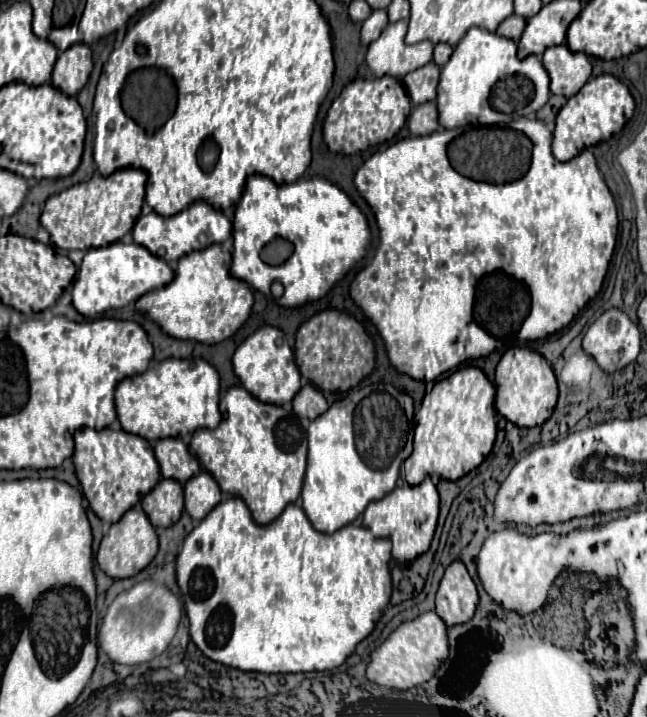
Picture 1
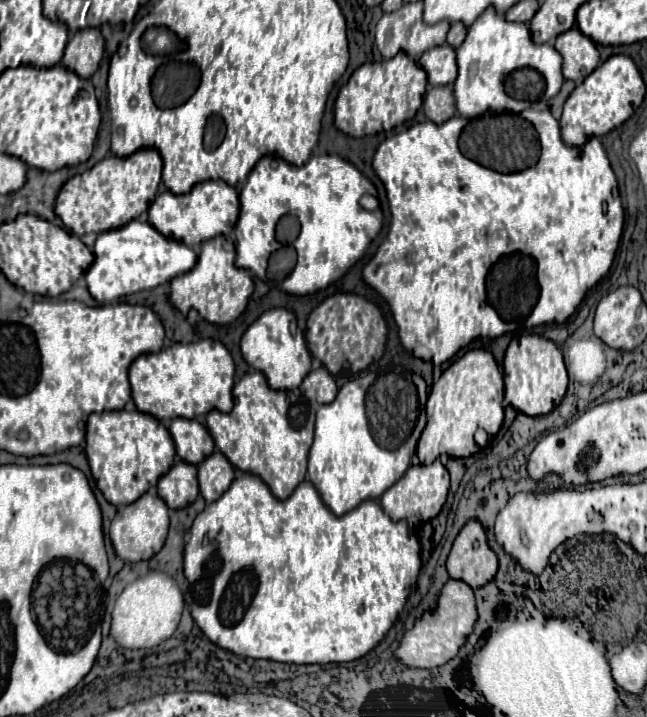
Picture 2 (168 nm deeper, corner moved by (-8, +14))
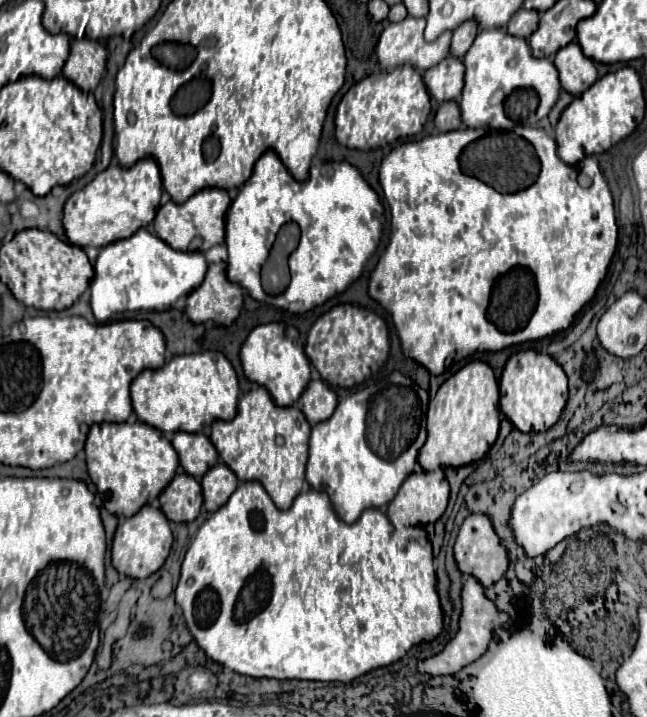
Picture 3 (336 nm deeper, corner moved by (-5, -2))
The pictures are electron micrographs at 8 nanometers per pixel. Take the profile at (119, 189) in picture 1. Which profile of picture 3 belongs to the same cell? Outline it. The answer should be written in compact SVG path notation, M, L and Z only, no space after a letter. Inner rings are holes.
M143 158L137 164L133 164L131 168L109 166L107 170L97 174L85 188L81 188L69 196L69 200L65 202L65 212L63 212L63 228L65 228L65 234L71 244L81 246L81 248L83 246L101 248L115 240L129 238L139 228L151 224L155 218L155 212L159 208L159 200L161 200L161 172L153 158Z

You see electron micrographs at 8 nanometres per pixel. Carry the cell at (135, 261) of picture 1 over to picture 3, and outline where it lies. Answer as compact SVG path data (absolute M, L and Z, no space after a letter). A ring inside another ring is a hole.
M137 230L125 240L117 240L101 248L91 281L90 306L99 322L107 322L113 314L125 310L167 310L177 298L187 296L201 284L207 272L207 262L201 252L177 252L147 230Z

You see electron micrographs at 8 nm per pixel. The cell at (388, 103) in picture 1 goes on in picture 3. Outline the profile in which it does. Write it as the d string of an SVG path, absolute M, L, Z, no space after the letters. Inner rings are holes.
M399 66L387 74L371 74L345 92L335 114L335 138L347 148L381 148L383 144L417 134L429 112L431 98L421 76L409 66Z

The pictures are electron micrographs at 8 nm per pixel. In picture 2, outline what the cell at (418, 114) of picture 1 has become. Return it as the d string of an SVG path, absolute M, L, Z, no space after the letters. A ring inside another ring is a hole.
M452 86L428 88L422 108L424 108L424 114L436 124L442 124L444 120L452 118L456 114L456 100L454 100Z

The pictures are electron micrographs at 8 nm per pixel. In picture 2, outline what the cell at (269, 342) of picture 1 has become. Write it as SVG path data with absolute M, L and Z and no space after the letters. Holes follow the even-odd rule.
M286 308L266 310L264 314L260 314L258 320L250 324L240 342L244 360L256 370L266 374L272 390L294 390L302 384L304 376L310 372L312 356L308 352L304 334L296 326L292 328L292 320L296 320L296 316Z

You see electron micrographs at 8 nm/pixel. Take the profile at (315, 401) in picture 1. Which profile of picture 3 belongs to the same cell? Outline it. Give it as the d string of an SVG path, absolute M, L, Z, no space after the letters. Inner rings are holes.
M313 380L301 394L299 408L311 424L323 422L333 416L337 408L337 394L323 380Z

